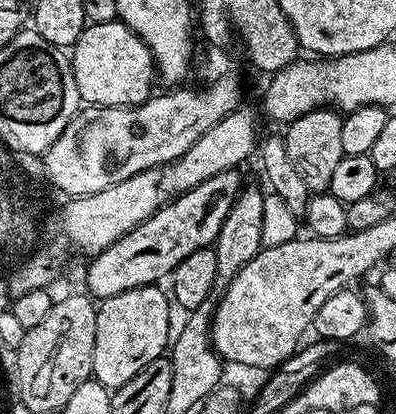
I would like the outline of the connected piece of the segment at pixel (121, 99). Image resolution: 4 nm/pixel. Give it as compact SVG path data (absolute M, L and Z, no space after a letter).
M120 19L102 24L86 23L71 49L71 63L75 86L86 105L123 108L143 103L154 91L155 65L151 50Z

